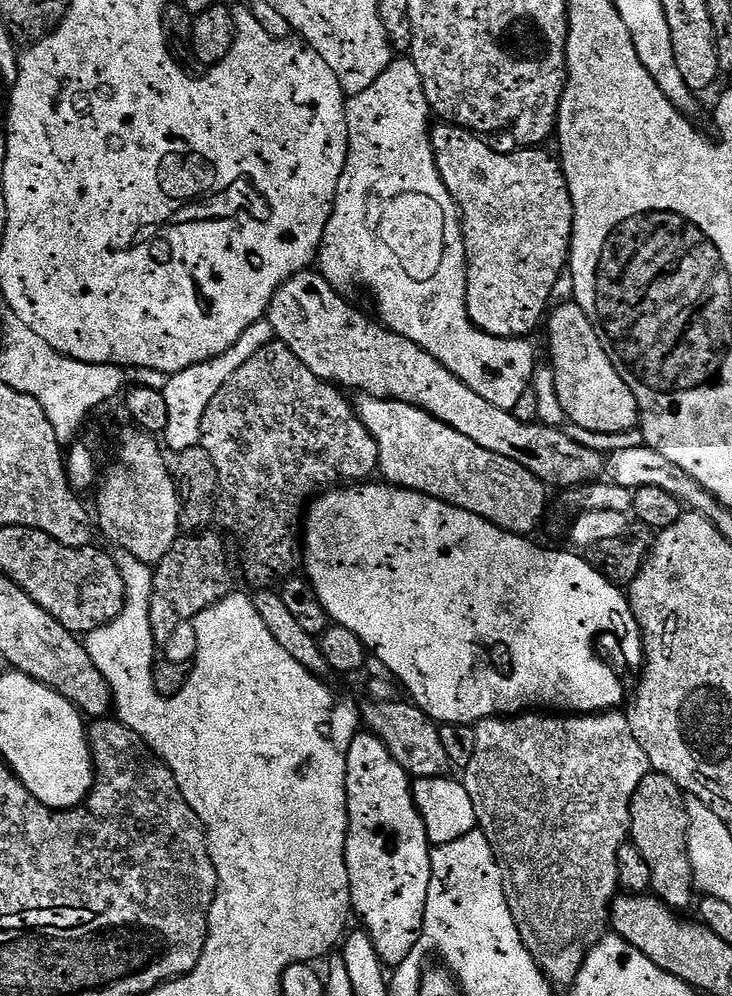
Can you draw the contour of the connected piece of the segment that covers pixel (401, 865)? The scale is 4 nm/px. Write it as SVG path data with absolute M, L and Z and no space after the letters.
M364 730L352 739L346 758L346 798L348 799L348 833L346 834L346 870L350 878L352 911L362 923L378 950L385 966L406 962L410 950L418 942L424 928L426 894L430 890L432 854L426 834L426 826L416 809L412 797L412 780L408 772L394 762L390 750L382 741Z

